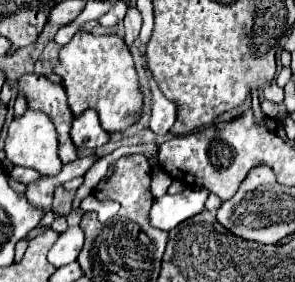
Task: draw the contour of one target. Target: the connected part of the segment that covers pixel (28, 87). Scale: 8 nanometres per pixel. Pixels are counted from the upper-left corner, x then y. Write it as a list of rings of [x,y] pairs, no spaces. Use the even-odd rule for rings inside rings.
[[[25,74],[19,80],[19,92],[27,96],[29,108],[41,110],[53,120],[59,134],[59,158],[63,162],[75,160],[75,146],[69,138],[73,114],[67,106],[67,94],[63,92],[63,86],[49,82],[45,76],[39,74]]]

